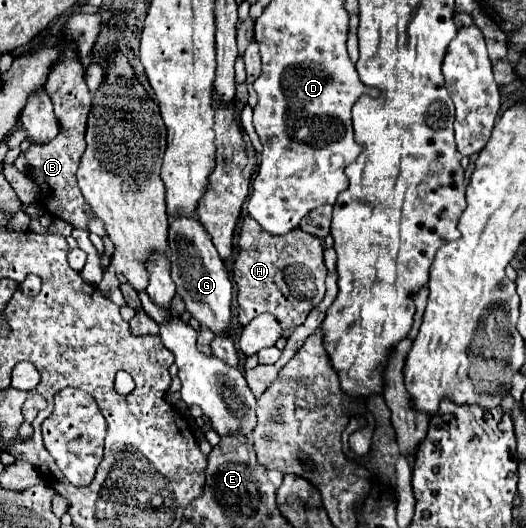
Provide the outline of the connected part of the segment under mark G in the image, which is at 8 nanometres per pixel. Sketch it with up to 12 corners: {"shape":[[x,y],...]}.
{"shape":[[196,216],[170,218],[172,280],[186,310],[228,334],[232,284]]}

